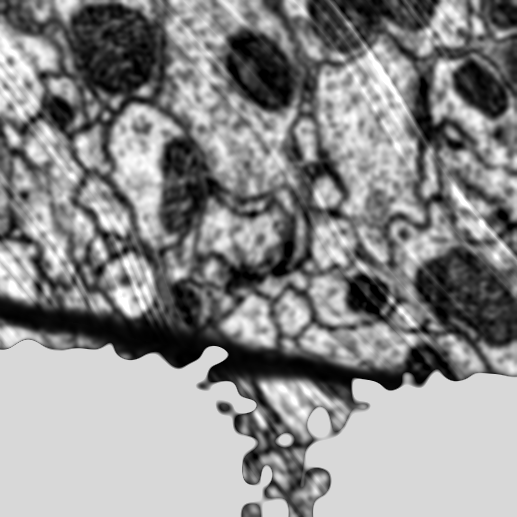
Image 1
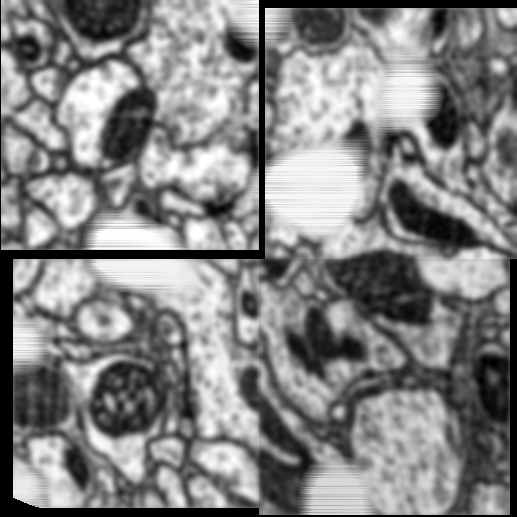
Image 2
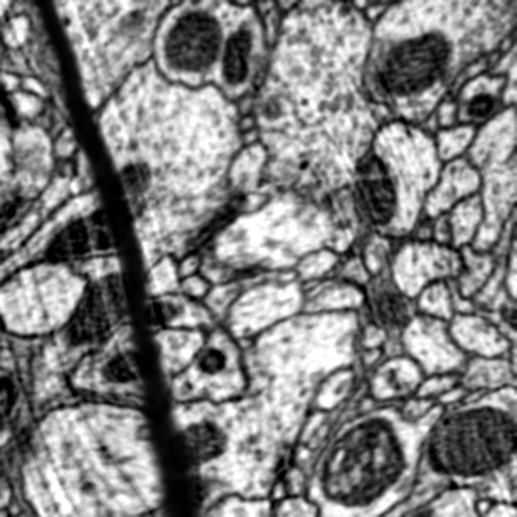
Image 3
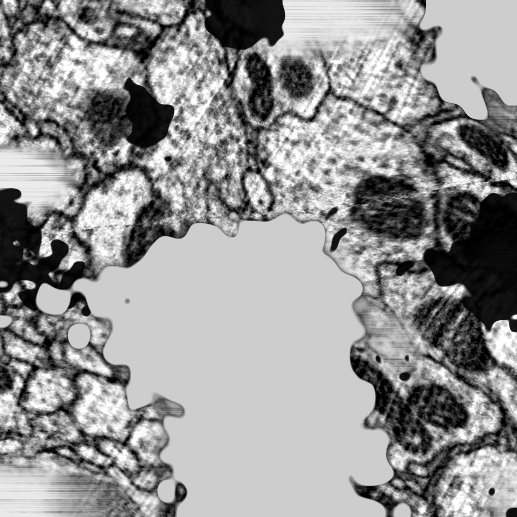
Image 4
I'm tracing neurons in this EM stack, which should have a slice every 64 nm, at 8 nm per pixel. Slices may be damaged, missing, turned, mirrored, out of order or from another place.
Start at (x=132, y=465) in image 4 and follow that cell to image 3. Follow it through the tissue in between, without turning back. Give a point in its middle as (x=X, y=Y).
(x=435, y=386)

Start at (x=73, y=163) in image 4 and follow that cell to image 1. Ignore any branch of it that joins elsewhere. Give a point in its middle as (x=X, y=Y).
(x=91, y=107)

